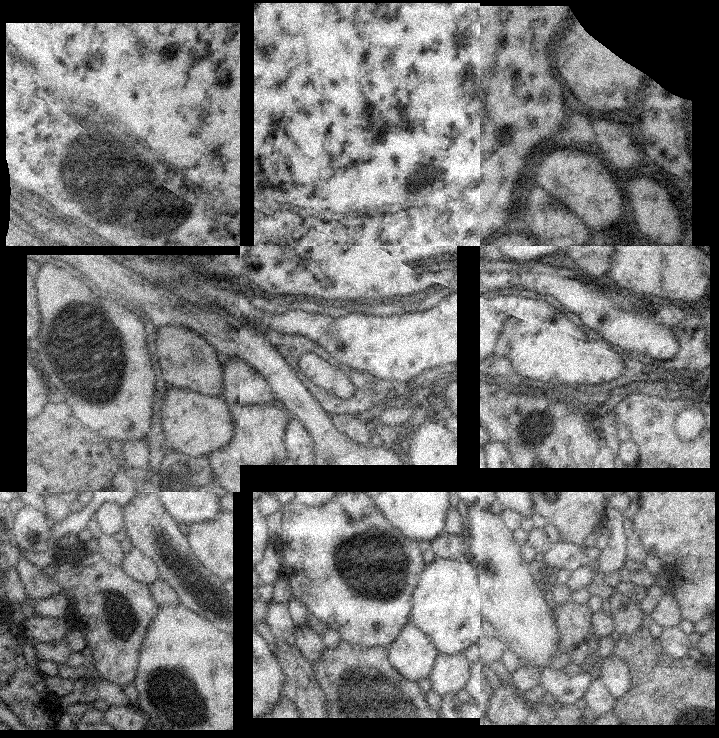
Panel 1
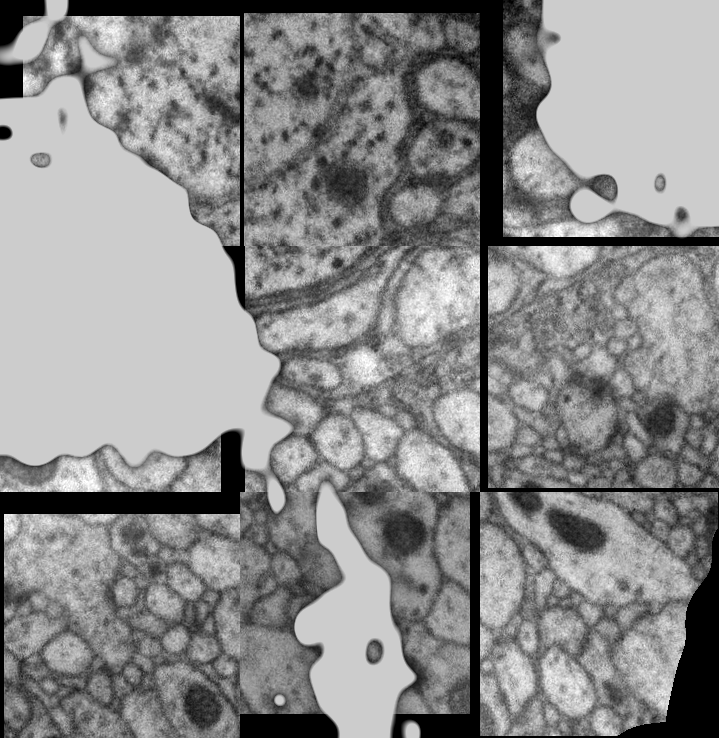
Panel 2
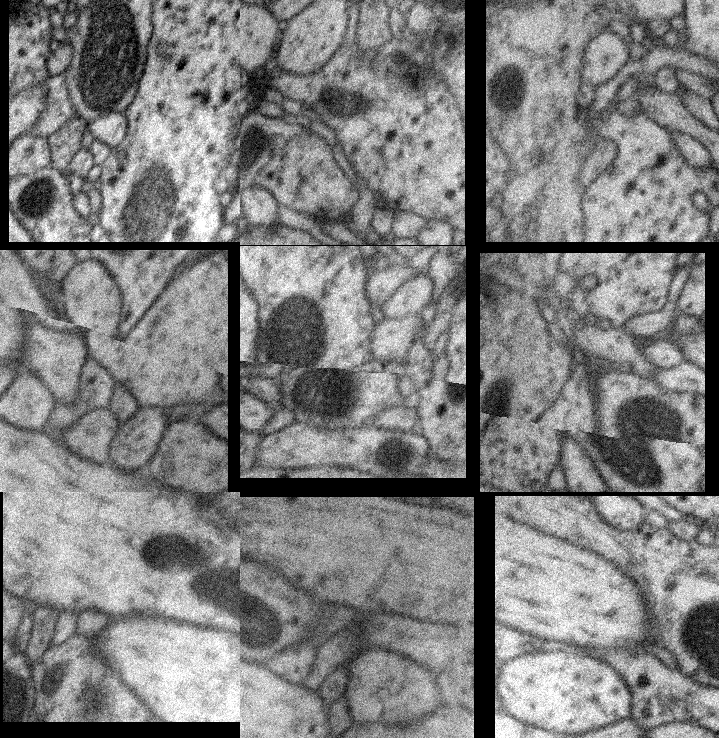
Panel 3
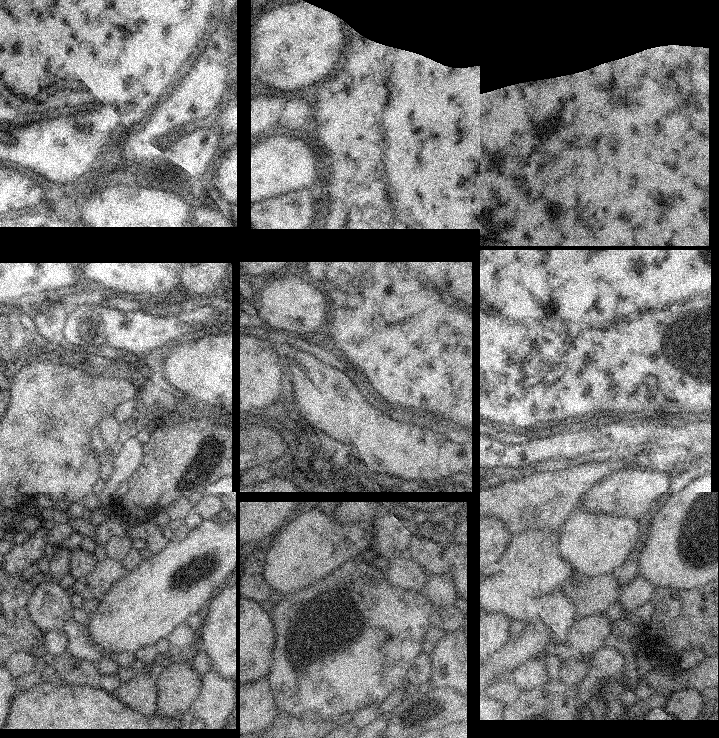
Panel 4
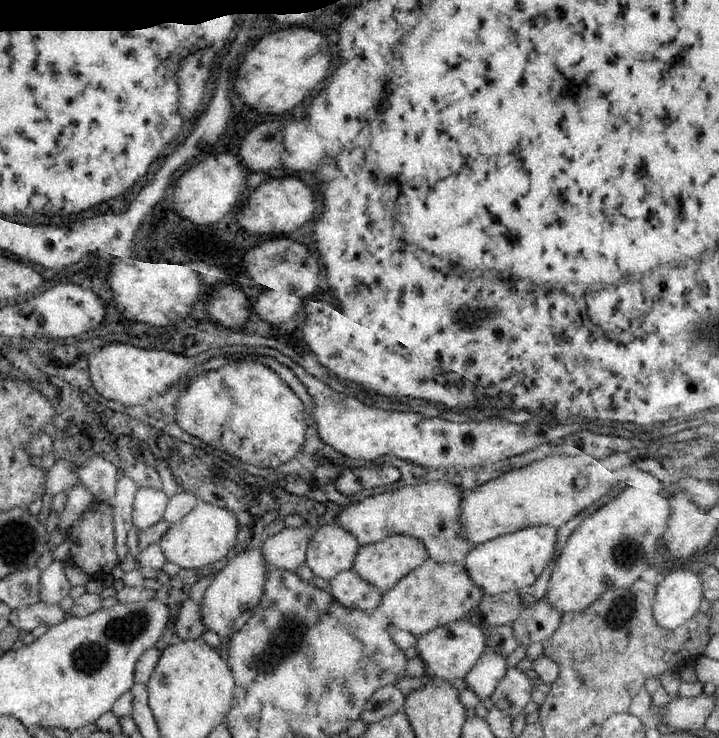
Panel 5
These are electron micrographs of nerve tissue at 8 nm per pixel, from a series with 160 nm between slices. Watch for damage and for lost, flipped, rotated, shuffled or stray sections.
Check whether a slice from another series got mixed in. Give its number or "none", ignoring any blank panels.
3

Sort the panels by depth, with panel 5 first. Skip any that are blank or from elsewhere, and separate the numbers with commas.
5, 2, 4, 1

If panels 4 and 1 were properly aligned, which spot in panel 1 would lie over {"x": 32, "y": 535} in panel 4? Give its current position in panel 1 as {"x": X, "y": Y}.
{"x": 666, "y": 609}

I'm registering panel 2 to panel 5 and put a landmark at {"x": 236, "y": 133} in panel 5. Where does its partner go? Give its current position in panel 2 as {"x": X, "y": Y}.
{"x": 469, "y": 20}

